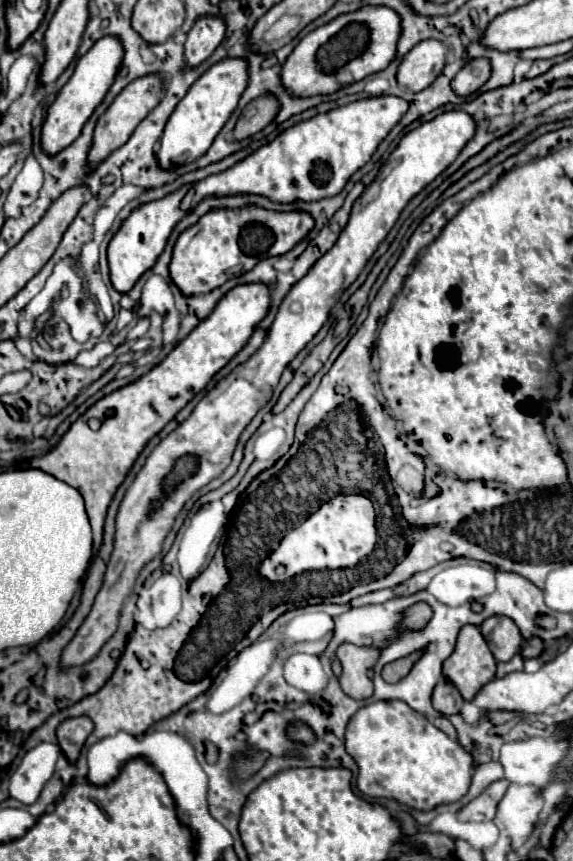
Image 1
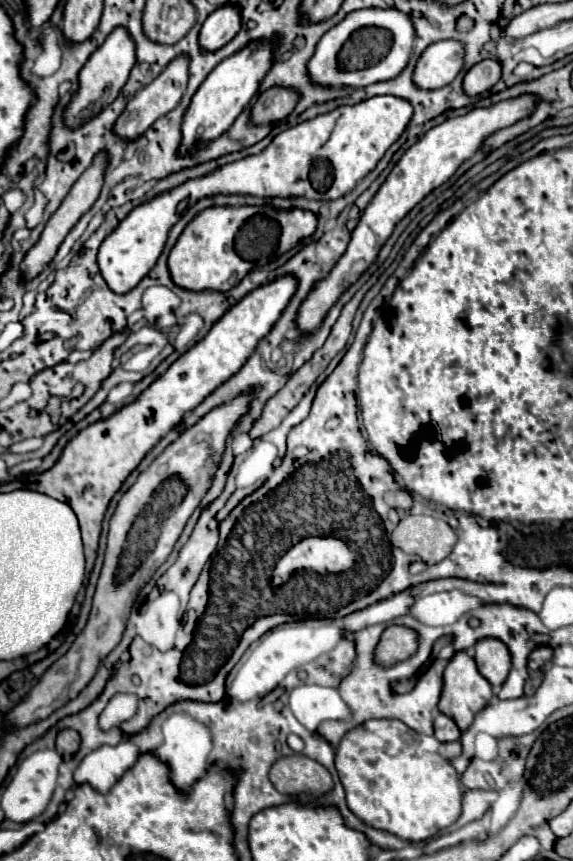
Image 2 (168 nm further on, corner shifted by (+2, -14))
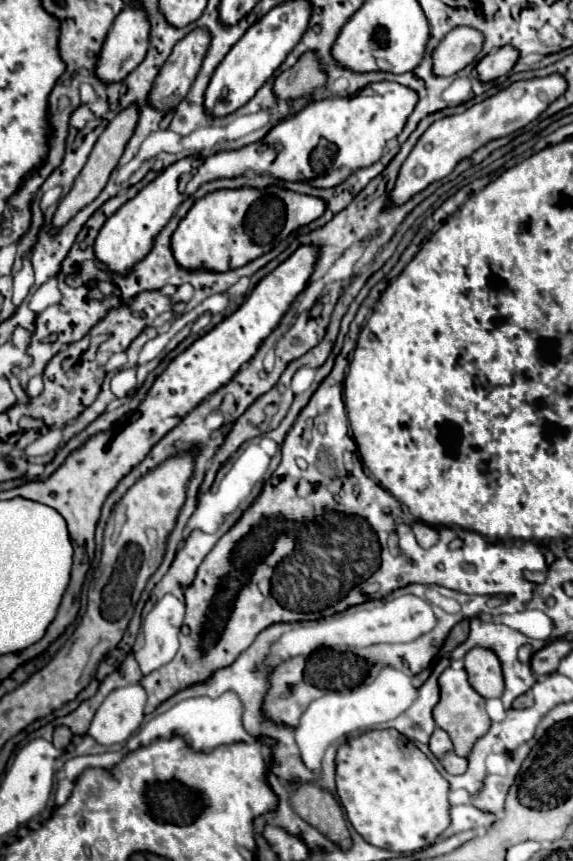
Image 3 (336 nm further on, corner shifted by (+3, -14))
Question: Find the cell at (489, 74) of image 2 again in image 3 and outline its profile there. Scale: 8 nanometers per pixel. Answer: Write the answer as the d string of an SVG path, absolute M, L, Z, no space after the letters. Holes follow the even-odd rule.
M503 46L503 48L487 54L477 64L475 72L481 82L489 82L489 80L495 80L495 78L507 74L515 66L517 60L519 60L519 50L513 46Z

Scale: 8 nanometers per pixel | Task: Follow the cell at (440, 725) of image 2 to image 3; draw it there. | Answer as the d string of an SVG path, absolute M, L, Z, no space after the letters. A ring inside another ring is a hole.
M435 728L435 732L431 734L431 740L429 740L429 750L431 750L433 756L439 758L439 760L441 760L447 752L451 752L451 750L453 750L453 744L451 744L447 732L443 732L441 728Z

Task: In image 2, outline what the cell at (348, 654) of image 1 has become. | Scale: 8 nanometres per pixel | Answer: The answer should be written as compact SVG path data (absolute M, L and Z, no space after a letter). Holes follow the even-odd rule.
M392 624L384 630L374 650L374 662L390 668L398 662L408 660L416 652L418 652L418 634L408 626Z

